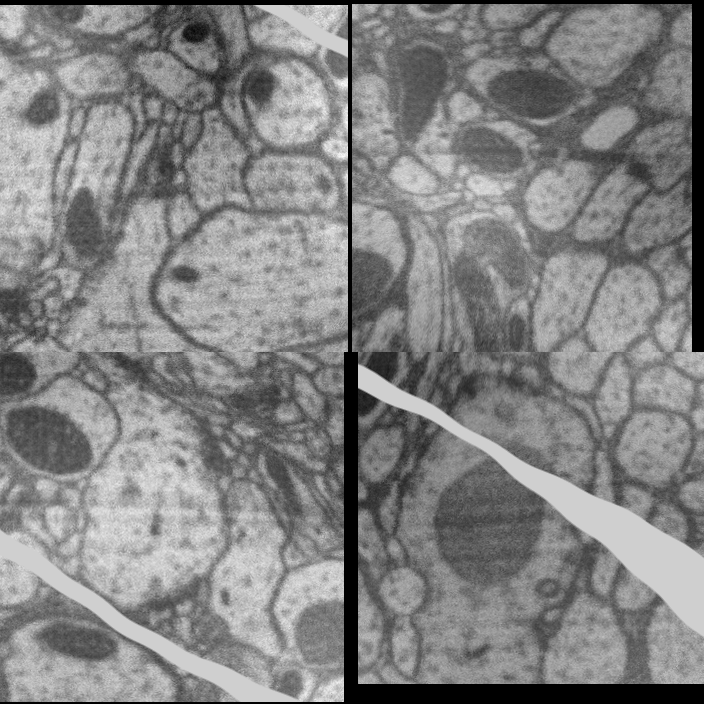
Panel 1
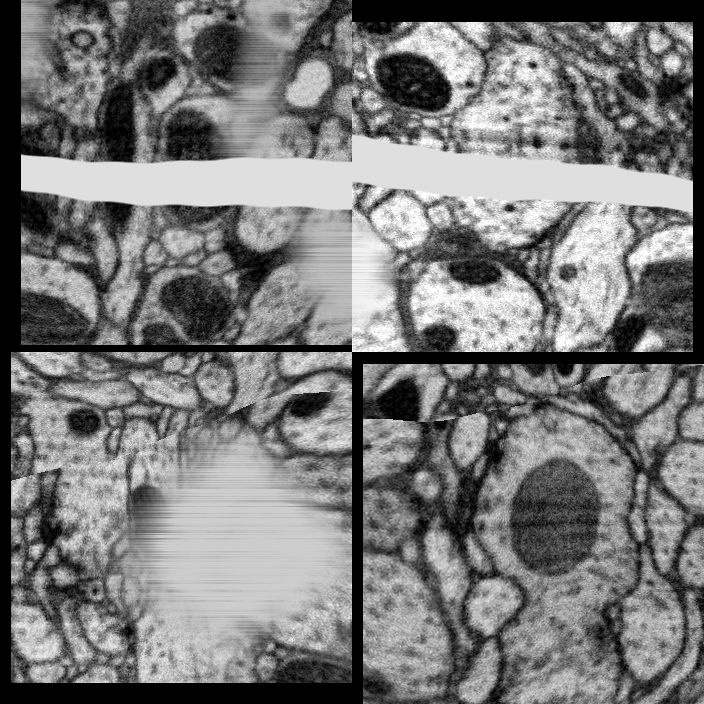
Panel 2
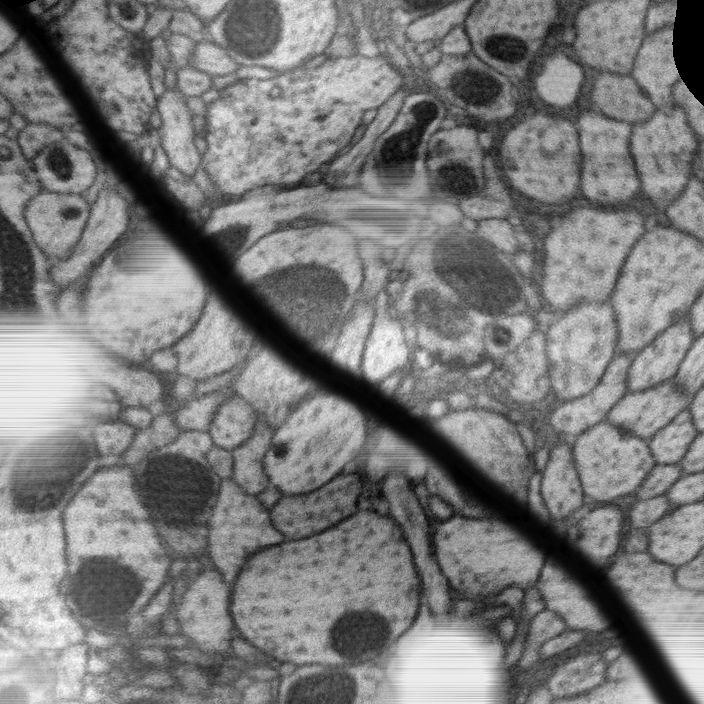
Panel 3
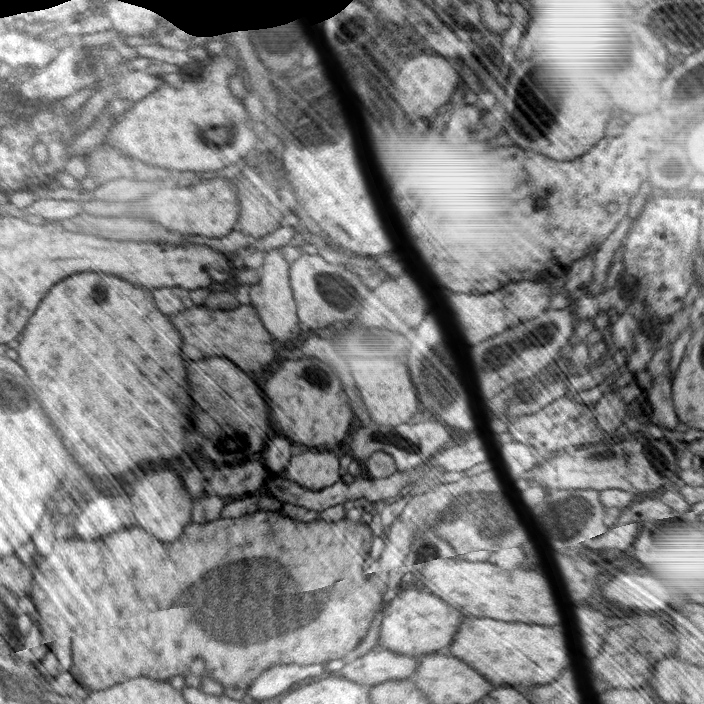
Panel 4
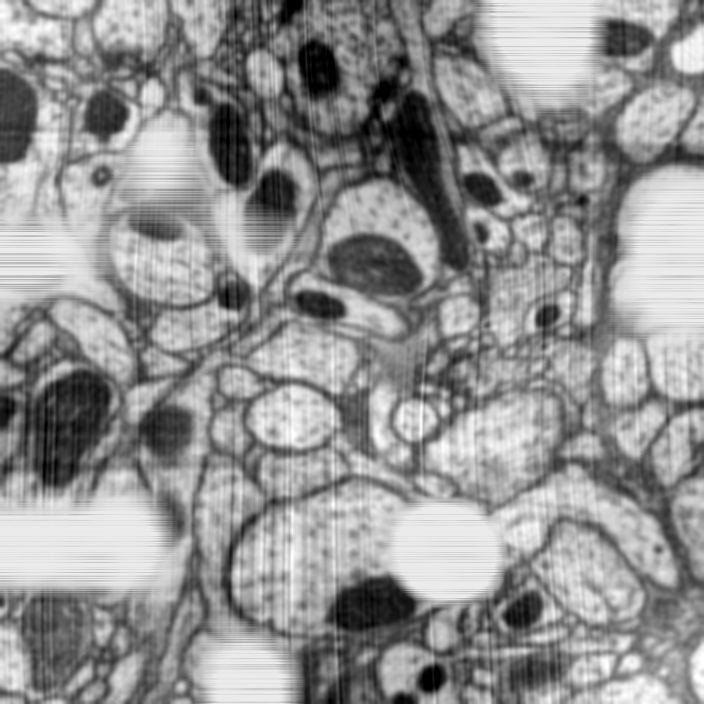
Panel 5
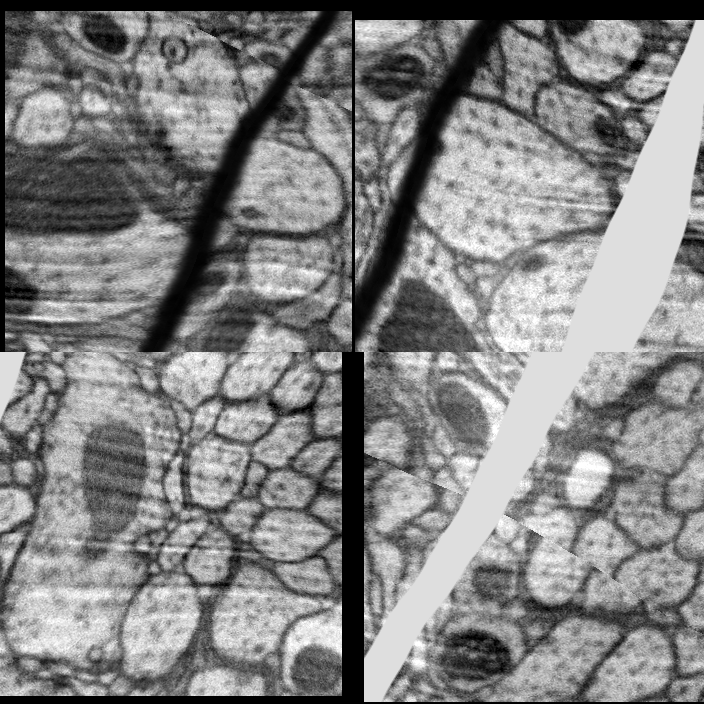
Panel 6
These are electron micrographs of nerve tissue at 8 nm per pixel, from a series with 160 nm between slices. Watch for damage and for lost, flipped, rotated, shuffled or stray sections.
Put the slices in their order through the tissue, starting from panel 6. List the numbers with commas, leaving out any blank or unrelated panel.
6, 4, 1, 2, 3, 5

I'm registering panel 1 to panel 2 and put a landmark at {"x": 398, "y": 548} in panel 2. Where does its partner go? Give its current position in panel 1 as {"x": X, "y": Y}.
{"x": 327, "y": 202}

